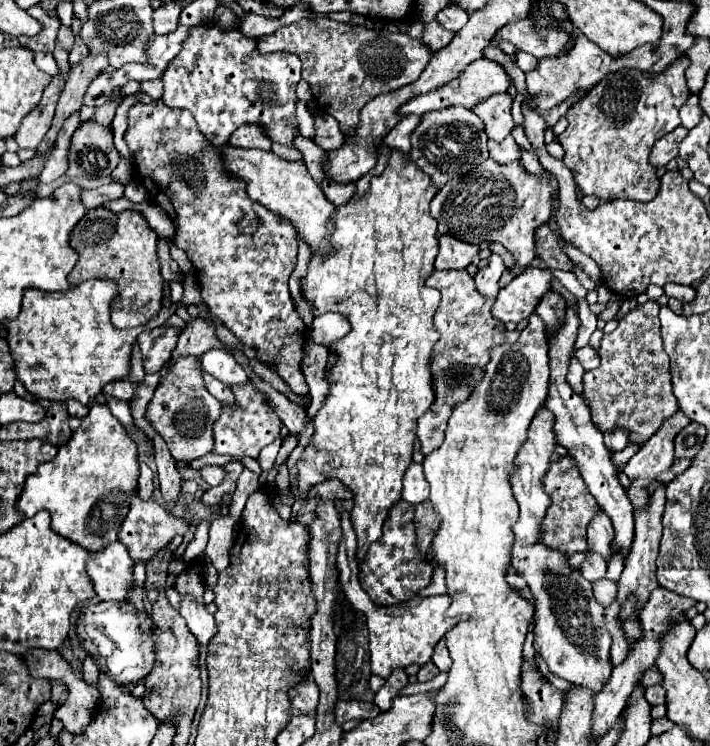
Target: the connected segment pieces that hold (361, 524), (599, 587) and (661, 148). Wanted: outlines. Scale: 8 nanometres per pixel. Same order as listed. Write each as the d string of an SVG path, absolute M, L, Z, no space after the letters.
M392 151L390 159L388 159L388 167L382 175L374 177L368 191L364 195L354 195L346 205L340 205L334 209L332 213L332 223L334 223L334 231L330 235L330 245L334 247L332 253L320 253L320 251L312 251L312 257L308 261L308 273L300 279L300 289L302 295L306 297L306 301L312 303L314 307L314 317L320 317L324 313L340 313L350 321L350 333L346 337L342 337L336 343L328 345L330 353L338 355L338 361L324 369L326 381L330 385L330 391L324 399L324 405L320 407L320 411L314 415L312 425L314 425L314 435L310 439L310 443L306 445L302 457L298 459L298 489L300 493L308 493L312 485L322 483L326 479L340 479L348 489L352 489L354 493L354 509L352 509L352 525L354 531L358 535L358 559L364 559L364 553L368 551L368 545L378 541L382 535L382 523L388 517L388 511L392 507L392 503L400 501L400 493L402 493L402 477L404 471L408 469L408 465L412 463L412 445L416 439L416 419L420 415L424 415L430 405L434 403L434 389L432 389L432 375L430 375L430 363L432 363L432 355L434 355L434 345L438 341L438 331L434 329L434 313L436 307L440 303L440 291L436 289L428 289L426 287L426 279L428 275L434 271L434 259L438 255L438 233L436 233L436 221L430 215L430 201L432 197L438 193L438 187L428 179L428 175L424 175L424 171L420 171L414 163L410 163L408 153L402 151Z
M598 579L592 583L592 591L596 595L596 601L604 607L608 607L608 603L612 603L616 599L616 583L608 581L608 579Z
M676 127L670 135L664 135L664 139L658 139L656 147L652 147L652 167L664 167L668 165L674 157L678 157L678 145L686 137L688 129Z

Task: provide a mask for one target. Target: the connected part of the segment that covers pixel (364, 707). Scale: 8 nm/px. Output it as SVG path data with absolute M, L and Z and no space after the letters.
M338 701L334 707L336 723L342 725L350 719L370 719L380 715L380 709L374 703L362 703L362 701Z

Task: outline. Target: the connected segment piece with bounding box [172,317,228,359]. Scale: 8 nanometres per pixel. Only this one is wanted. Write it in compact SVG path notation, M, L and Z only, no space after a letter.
M196 317L196 319L190 319L186 321L186 327L184 331L180 333L180 339L178 339L178 345L172 352L172 358L177 359L180 355L194 355L194 357L200 357L204 351L210 351L210 349L228 349L226 345L220 343L220 339L216 337L216 329L214 325L206 323L204 319Z

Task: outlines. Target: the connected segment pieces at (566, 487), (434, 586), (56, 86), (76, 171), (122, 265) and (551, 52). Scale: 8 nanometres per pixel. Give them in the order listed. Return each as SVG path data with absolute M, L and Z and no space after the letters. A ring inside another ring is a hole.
M566 455L560 461L552 463L544 475L544 491L550 497L550 507L544 515L544 527L540 533L540 543L546 547L552 547L560 551L562 555L572 557L574 553L588 553L588 541L586 541L586 525L594 517L598 503L590 495L584 479L580 477L580 471L576 469L576 463L572 463L572 457Z
M436 567L434 569L434 577L432 577L432 583L426 587L426 589L421 590L419 595L431 596L431 595L446 595L448 589L446 589L446 573L442 567Z
M58 75L46 87L38 107L32 109L30 115L22 119L20 131L16 131L16 135L14 135L18 147L36 149L40 145L40 141L44 139L44 135L50 129L50 123L52 123L52 117L54 117L54 109L56 109L56 101L58 101L62 89L64 89L64 77ZM54 91L58 91L58 97L54 95Z
M84 123L72 135L70 145L70 177L108 177L120 163L120 153L114 147L112 131L96 123Z
M104 207L88 209L84 219L76 223L70 235L72 249L78 253L78 261L68 275L70 285L78 285L88 279L112 279L118 285L118 295L112 303L110 319L114 327L140 327L146 325L162 309L160 265L156 257L158 235L150 229L146 219L136 211L112 213Z
M532 17L506 23L496 35L502 35L518 51L532 51L534 57L554 57L570 41L570 35L564 29L546 29L536 27Z

